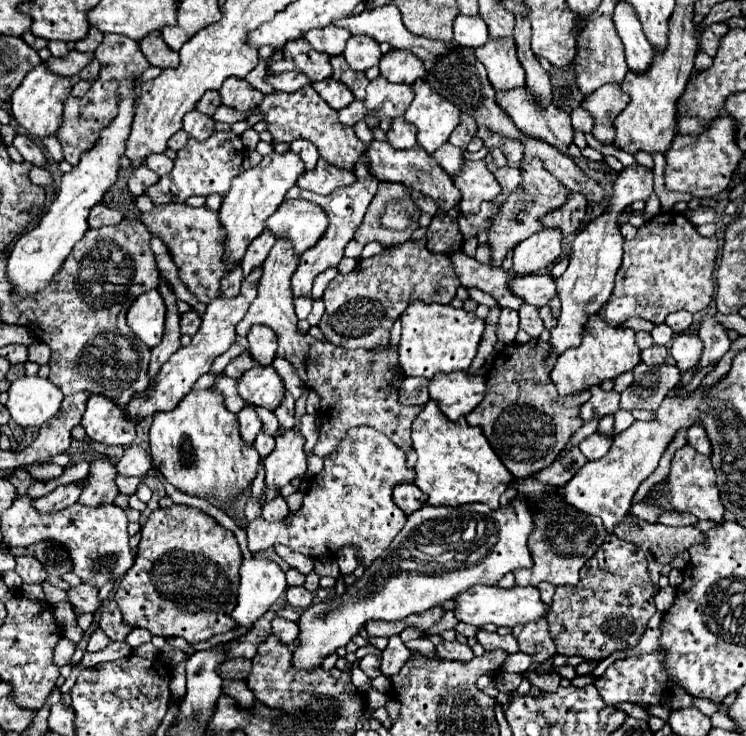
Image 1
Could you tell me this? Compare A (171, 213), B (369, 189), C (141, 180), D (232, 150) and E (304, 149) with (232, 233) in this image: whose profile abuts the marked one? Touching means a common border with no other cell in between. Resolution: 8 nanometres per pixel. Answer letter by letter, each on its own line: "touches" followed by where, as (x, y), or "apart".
A: touches (224, 241)
B: touches (287, 191)
C: apart
D: touches (231, 180)
E: touches (299, 157)

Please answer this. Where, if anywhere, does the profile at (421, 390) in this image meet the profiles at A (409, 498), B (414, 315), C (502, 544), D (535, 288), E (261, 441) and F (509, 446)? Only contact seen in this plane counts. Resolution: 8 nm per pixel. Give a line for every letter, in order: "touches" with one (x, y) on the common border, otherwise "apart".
A: apart
B: touches (415, 376)
C: apart
D: apart
E: apart
F: apart

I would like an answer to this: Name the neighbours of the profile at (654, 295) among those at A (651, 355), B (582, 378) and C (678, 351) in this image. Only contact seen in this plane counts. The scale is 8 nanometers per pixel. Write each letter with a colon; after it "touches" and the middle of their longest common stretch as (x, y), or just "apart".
A: apart
B: touches (607, 322)
C: apart

